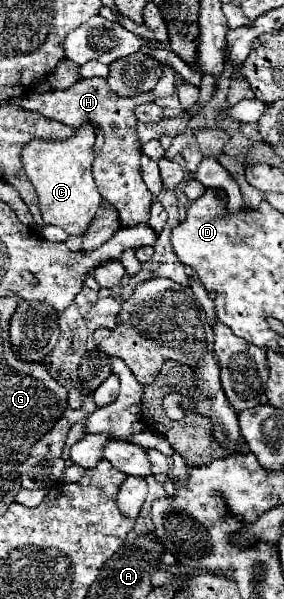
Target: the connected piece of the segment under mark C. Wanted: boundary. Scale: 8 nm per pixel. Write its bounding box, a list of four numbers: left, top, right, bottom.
[21,123,103,235]

